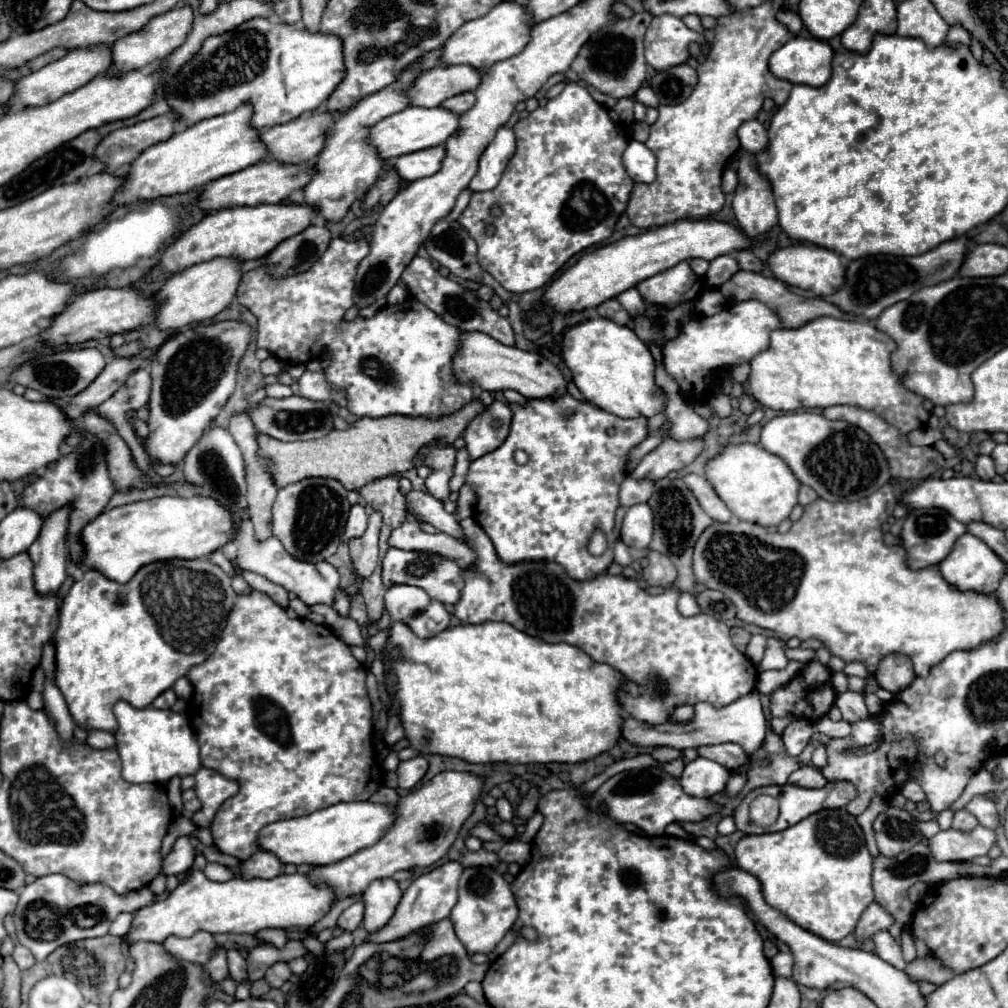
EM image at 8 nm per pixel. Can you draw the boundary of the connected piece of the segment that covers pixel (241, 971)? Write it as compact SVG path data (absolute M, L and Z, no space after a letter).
M234 948L227 950L227 961L229 967L229 974L238 983L244 982L248 979L248 973L246 969L246 960L239 951Z

